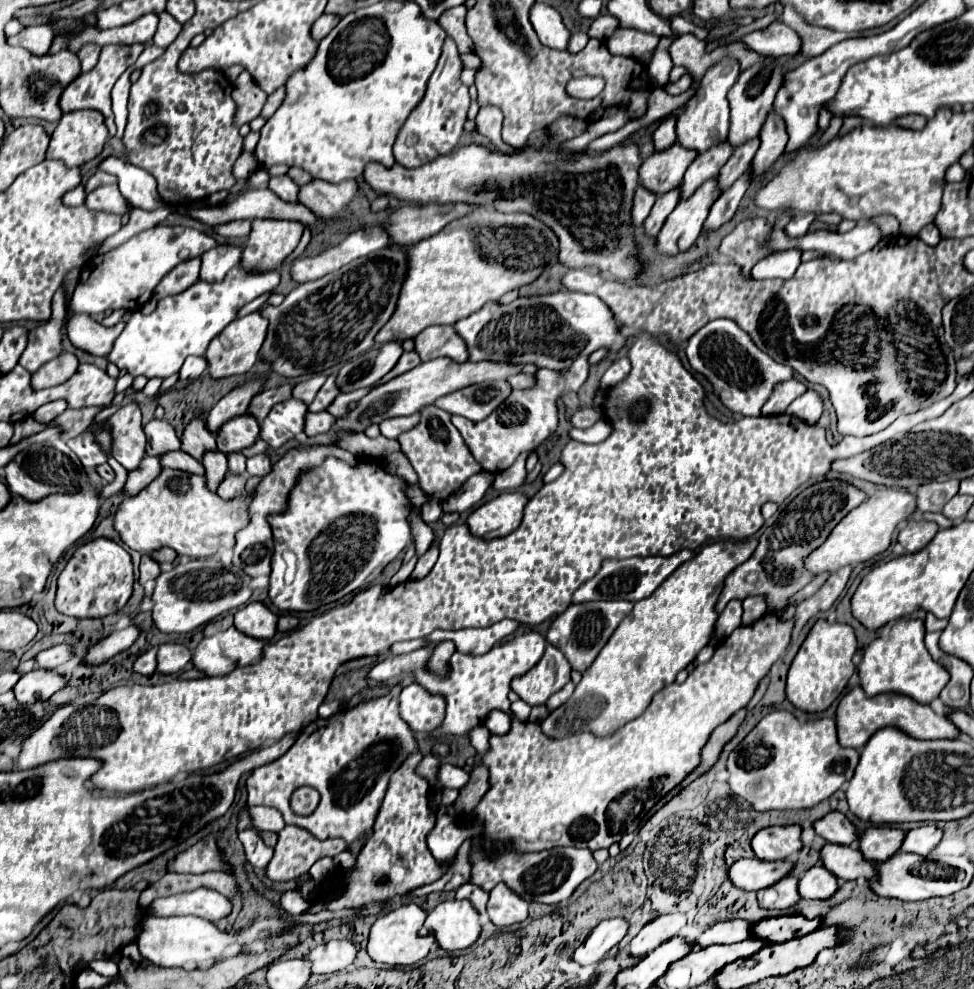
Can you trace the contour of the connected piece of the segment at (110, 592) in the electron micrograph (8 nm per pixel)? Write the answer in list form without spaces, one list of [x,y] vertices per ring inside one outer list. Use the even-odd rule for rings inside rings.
[[[94,538],[82,544],[58,576],[56,608],[74,618],[102,618],[118,612],[132,594],[132,560],[130,554],[108,538]]]

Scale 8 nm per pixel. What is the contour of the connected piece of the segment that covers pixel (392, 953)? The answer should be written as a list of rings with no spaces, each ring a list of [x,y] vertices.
[[[404,904],[392,912],[386,912],[386,914],[380,914],[376,918],[376,922],[372,924],[370,928],[370,936],[368,936],[368,954],[374,962],[382,962],[382,964],[388,964],[388,966],[416,966],[418,962],[422,962],[434,940],[432,936],[426,936],[426,938],[420,938],[418,936],[418,930],[422,928],[426,920],[426,912],[416,906],[416,904]]]

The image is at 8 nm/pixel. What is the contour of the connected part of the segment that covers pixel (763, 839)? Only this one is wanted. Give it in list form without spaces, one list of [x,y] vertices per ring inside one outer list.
[[[778,826],[764,828],[752,838],[752,850],[758,860],[786,860],[792,854],[800,852],[800,826]]]

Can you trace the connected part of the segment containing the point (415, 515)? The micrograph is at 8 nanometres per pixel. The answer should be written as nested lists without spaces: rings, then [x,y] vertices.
[[[417,508],[412,510],[408,521],[410,523],[410,528],[412,528],[412,537],[415,542],[416,556],[422,556],[422,554],[428,550],[428,546],[432,544],[432,540],[434,540],[434,532],[432,532],[430,526],[424,523],[420,518]]]

